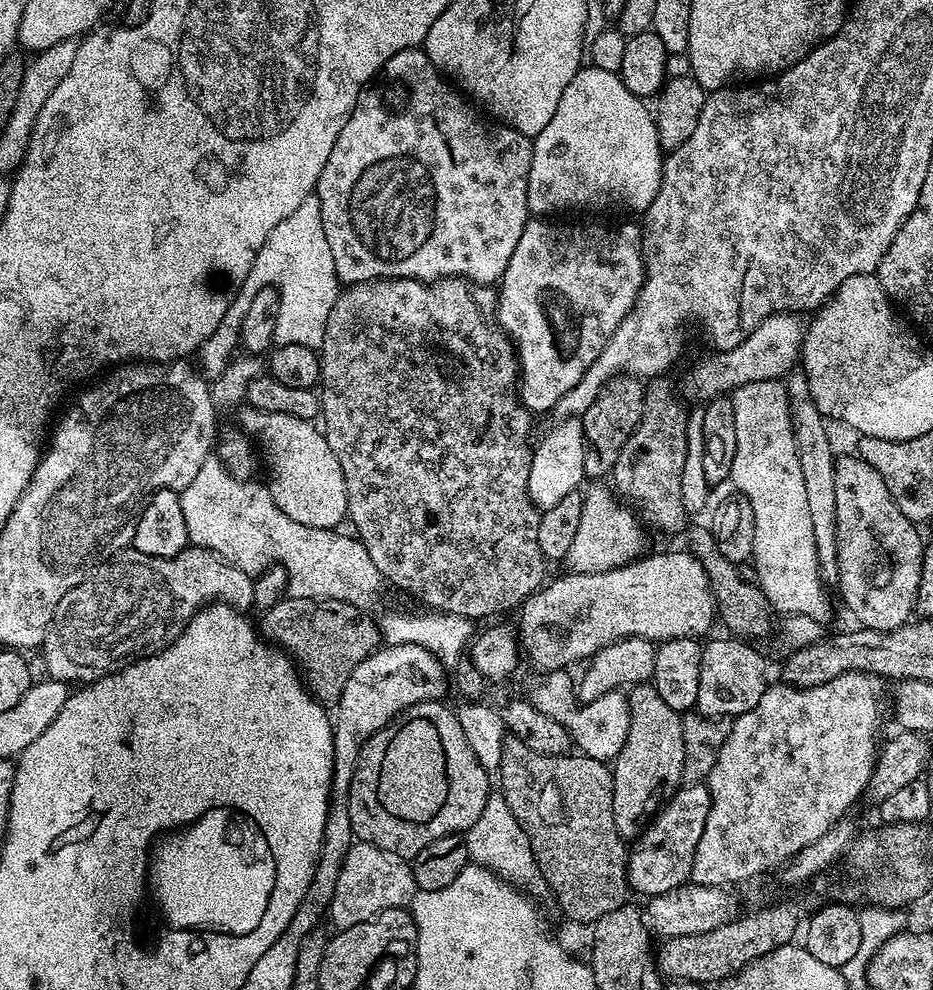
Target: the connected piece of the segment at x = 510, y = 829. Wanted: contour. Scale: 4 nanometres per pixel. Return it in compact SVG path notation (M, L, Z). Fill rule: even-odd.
M494 792L489 795L478 822L474 822L474 826L468 828L466 839L468 858L471 863L481 864L484 868L491 869L501 879L520 885L525 889L541 885L543 876L534 858L529 836L522 830L518 820L514 818L503 793Z

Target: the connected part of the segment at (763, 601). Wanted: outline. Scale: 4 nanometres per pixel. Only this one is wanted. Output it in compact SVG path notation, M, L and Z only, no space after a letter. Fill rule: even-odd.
M711 527L690 528L687 529L687 532L689 531L687 551L691 552L694 558L698 558L698 562L702 562L702 570L706 570L706 578L710 578L710 590L716 599L716 611L722 624L724 620L725 626L729 628L727 631L737 638L764 636L771 628L773 631L774 610L760 585L742 581L737 565L730 562L730 558L726 558L722 550L718 550Z

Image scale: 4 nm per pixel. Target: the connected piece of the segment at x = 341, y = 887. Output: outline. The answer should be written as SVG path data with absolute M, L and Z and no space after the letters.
M356 842L342 862L338 886L334 888L334 898L327 915L330 920L332 916L337 929L358 926L391 908L408 908L417 891L411 863L405 857L396 856L373 844Z

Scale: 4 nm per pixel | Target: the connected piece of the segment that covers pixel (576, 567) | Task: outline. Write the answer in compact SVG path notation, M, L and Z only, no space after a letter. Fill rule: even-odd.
M611 487L592 488L583 493L582 518L578 522L578 535L574 543L570 545L570 554L566 561L567 567L573 572L605 572L611 568L621 568L623 564L629 564L632 560L639 560L645 555L648 540L644 537L645 525L641 517L631 507L625 506L614 495Z

